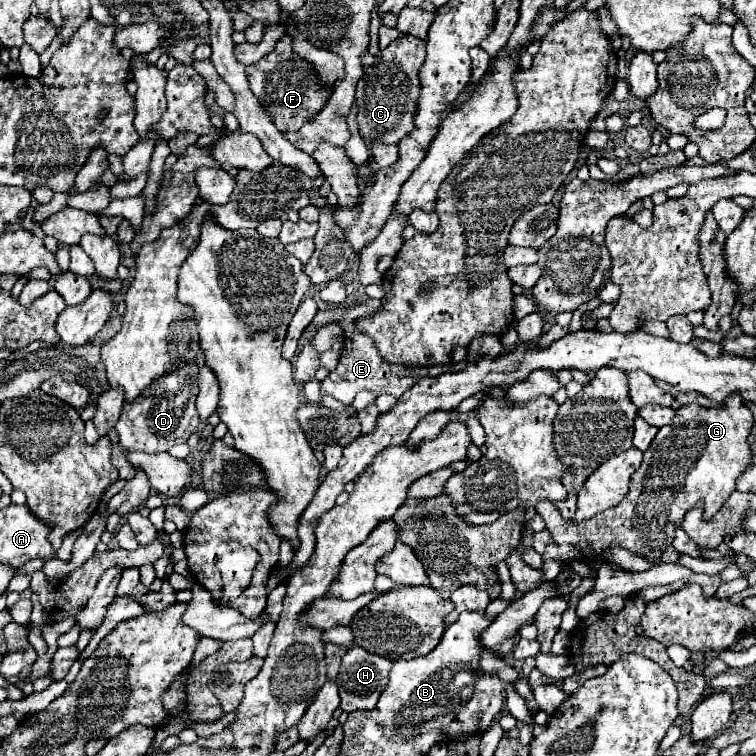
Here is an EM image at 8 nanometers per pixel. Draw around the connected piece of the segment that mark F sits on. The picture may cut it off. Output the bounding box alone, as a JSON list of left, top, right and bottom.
[247,34,329,132]

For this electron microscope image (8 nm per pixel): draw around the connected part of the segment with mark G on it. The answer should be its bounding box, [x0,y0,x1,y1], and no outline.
[535,392,753,562]

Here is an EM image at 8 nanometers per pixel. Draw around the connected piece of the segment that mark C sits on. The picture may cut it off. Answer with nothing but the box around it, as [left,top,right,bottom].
[357,36,425,144]

